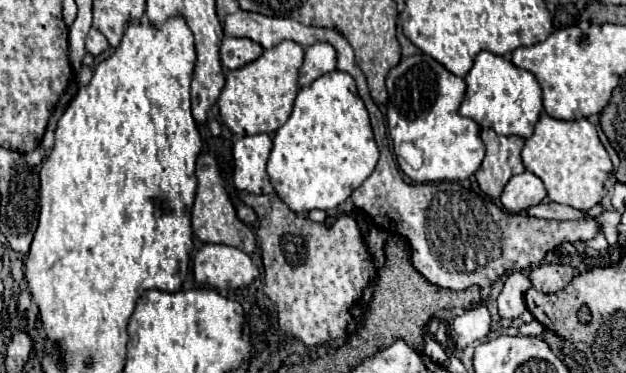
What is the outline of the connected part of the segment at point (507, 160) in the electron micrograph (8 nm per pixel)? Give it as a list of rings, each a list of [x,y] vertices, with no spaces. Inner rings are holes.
[[[483,129],[481,139],[487,147],[487,155],[475,178],[481,191],[491,199],[497,199],[513,175],[525,171],[521,161],[521,149],[525,139],[501,137],[493,129]]]

